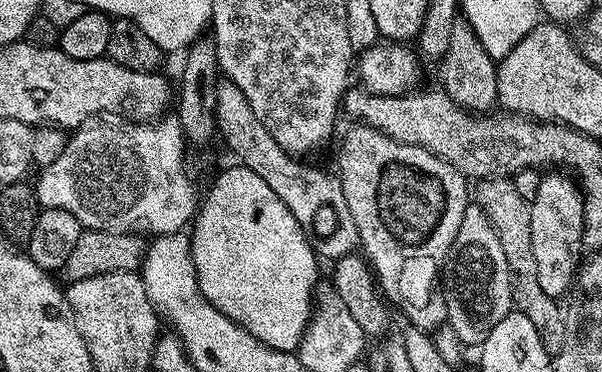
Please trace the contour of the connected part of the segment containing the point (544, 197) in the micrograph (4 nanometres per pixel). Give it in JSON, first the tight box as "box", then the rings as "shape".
{"box":[530,171,584,299],"shape":[[[548,171],[541,176],[540,186],[538,187],[538,195],[534,195],[534,199],[530,202],[532,210],[530,211],[530,240],[534,247],[534,260],[538,266],[538,283],[542,286],[542,291],[550,297],[557,299],[563,298],[567,294],[568,290],[572,287],[572,281],[576,278],[578,272],[578,266],[581,264],[582,246],[584,243],[584,194],[577,182],[573,180],[571,176],[567,177],[564,173],[550,173],[554,171]]]}

